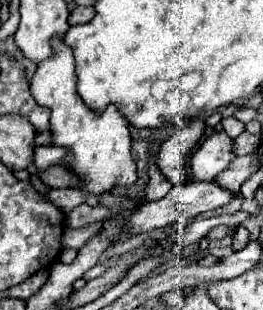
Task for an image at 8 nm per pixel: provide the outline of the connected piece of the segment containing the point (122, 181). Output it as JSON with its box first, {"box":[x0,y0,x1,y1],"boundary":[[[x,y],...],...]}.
{"box":[30,40,136,204],"boundary":[[[56,40],[54,56],[44,60],[32,78],[30,92],[38,106],[50,110],[50,132],[52,146],[66,148],[66,156],[60,160],[60,166],[68,168],[76,178],[78,190],[86,192],[86,204],[100,204],[100,196],[112,192],[114,188],[130,188],[136,176],[136,164],[130,154],[130,130],[126,118],[120,116],[116,106],[108,106],[104,114],[98,114],[82,104],[76,94],[76,74],[74,74],[74,56],[72,50]]]}

